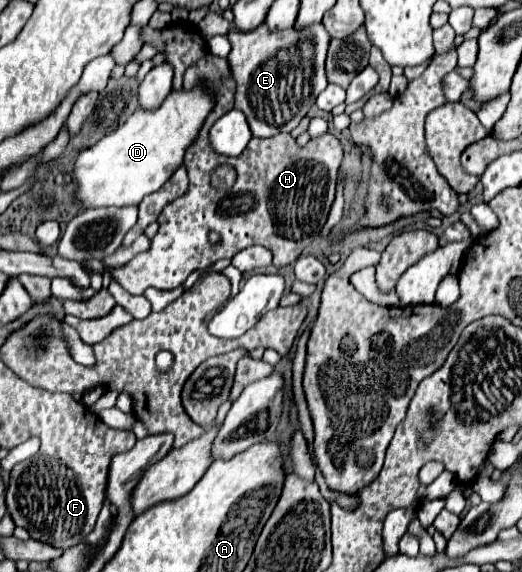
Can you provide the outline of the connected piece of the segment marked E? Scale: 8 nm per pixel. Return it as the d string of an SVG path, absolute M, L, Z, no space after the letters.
M262 23L254 31L230 29L228 39L232 45L228 61L232 77L238 83L234 107L246 115L254 137L268 139L278 133L290 133L328 85L324 73L328 31L322 23L284 31L270 31Z

